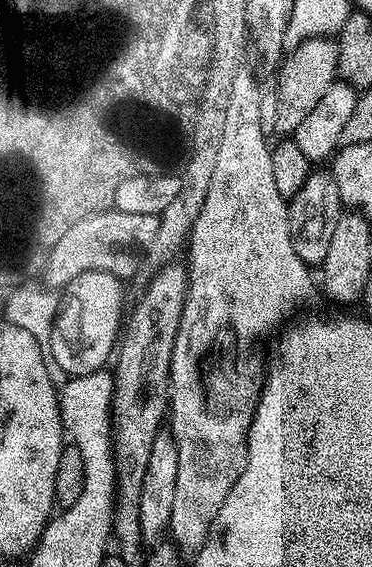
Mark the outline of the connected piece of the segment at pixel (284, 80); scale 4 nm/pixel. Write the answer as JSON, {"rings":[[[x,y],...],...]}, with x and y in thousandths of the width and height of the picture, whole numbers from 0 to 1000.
{"rings":[[[836,65],[755,106],[739,131],[745,136],[737,152],[745,171],[745,236],[785,238],[793,228],[809,222],[823,203],[863,180],[866,168],[909,143],[906,118],[909,83],[892,65]]]}

